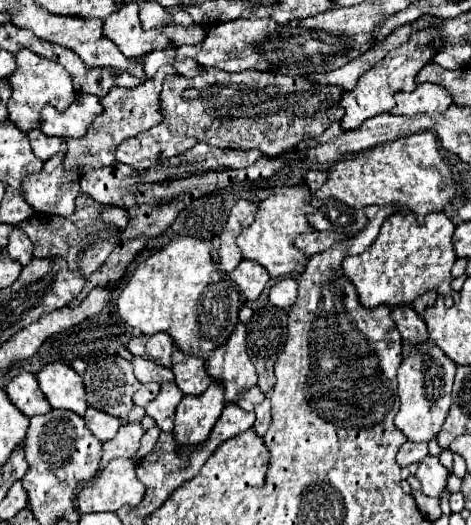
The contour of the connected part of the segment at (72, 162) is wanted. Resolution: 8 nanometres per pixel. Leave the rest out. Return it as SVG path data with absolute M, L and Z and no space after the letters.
M164 65L164 67L158 69L154 79L146 81L144 85L138 85L134 89L112 87L110 93L100 99L104 111L102 111L102 115L98 115L94 119L88 133L80 139L66 139L68 141L66 169L84 175L86 171L96 169L96 167L108 167L108 165L116 163L114 155L116 155L116 149L122 141L126 141L130 137L136 137L140 131L146 131L146 129L152 129L154 125L158 125L162 121L160 91L162 91L162 83L164 83L166 75L176 75L176 73L168 65Z

